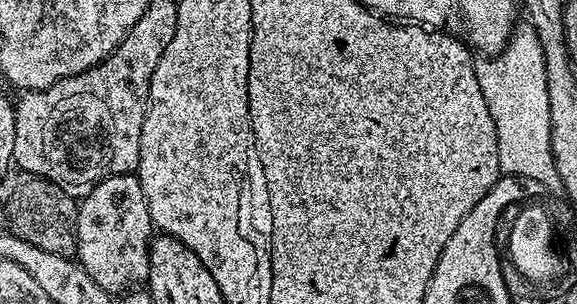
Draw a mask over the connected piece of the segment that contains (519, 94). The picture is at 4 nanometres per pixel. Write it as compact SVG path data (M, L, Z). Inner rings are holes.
M521 23L499 53L478 60L475 75L495 123L502 174L535 179L544 189L561 189L559 171L551 151L551 103L547 99L547 71L543 49L533 26Z

